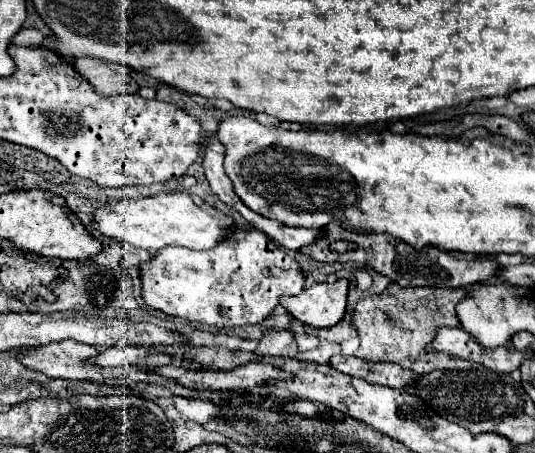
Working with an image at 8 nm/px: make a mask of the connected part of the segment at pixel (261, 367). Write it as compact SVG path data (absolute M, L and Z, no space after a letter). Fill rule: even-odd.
M246 363L238 365L230 371L194 371L186 367L174 367L174 365L164 365L160 369L154 369L156 375L162 375L164 379L172 379L174 383L188 387L188 389L198 389L198 391L250 391L254 387L264 385L268 379L278 379L278 377L288 377L282 369L268 365L268 363Z

